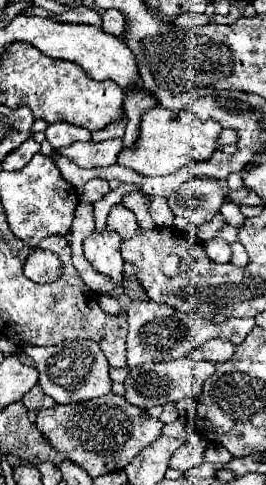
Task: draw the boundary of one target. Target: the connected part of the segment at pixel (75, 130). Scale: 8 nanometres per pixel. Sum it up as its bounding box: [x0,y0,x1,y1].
[46,123,90,149]

